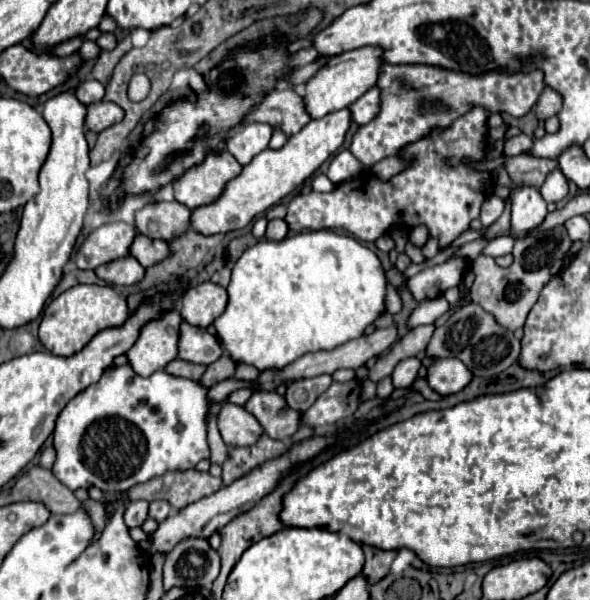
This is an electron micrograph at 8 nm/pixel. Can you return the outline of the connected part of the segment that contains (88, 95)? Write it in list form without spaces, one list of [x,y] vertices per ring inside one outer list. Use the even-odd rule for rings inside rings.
[[[86,79],[86,81],[78,87],[76,97],[78,97],[82,103],[90,105],[92,101],[100,101],[100,99],[104,97],[104,87],[102,87],[96,79]]]

